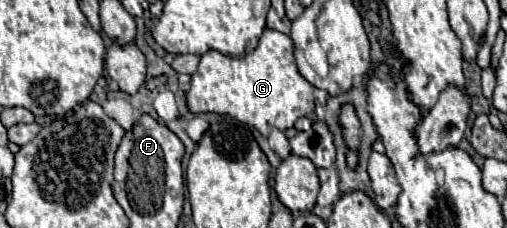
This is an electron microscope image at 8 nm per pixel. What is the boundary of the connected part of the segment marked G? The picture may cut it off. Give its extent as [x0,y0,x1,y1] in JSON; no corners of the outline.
[186,29,314,137]

